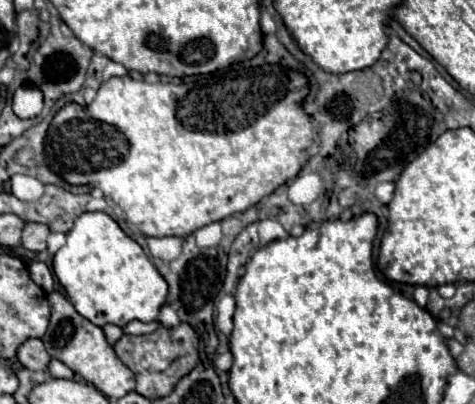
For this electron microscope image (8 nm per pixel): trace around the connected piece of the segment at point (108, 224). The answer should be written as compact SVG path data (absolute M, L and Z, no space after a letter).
M83 213L67 233L67 243L53 257L53 271L73 307L91 323L127 325L133 319L155 321L167 297L167 281L143 253L105 213Z

